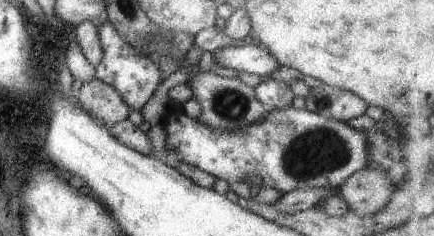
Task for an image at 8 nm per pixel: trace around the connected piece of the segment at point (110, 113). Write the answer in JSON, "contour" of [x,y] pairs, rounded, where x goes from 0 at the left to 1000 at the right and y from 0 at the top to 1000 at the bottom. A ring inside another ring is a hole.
{"contour":[[[224,331],[194,347],[175,403],[196,475],[247,538],[293,508],[302,475],[270,381]]]}

